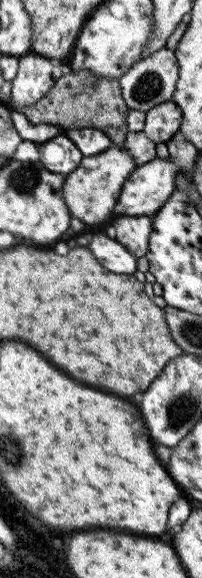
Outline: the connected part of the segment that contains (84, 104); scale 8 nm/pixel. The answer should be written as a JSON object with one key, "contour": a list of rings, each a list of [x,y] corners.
{"contour":[[[75,71],[61,76],[47,94],[35,104],[17,108],[33,124],[53,124],[68,130],[96,128],[102,130],[114,146],[123,146],[127,139],[126,118],[129,112],[127,103],[121,94],[119,80],[95,75],[88,71]]]}

